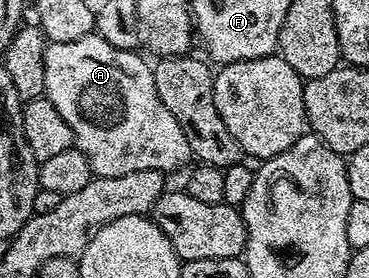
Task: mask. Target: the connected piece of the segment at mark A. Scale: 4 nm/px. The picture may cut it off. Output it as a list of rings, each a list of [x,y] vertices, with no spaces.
[[[93,33],[86,37],[78,37],[78,41],[48,43],[44,49],[44,68],[46,69],[44,95],[52,102],[54,109],[58,109],[58,113],[62,113],[66,125],[70,125],[74,146],[90,161],[93,176],[122,177],[125,173],[138,173],[138,169],[154,169],[155,171],[171,173],[171,171],[178,170],[179,167],[185,166],[184,168],[187,168],[189,166],[188,159],[191,160],[193,154],[186,141],[186,133],[182,133],[182,125],[178,125],[178,121],[174,121],[174,113],[170,113],[170,109],[166,109],[166,105],[162,105],[162,101],[158,97],[158,89],[154,89],[152,67],[140,56],[140,53],[118,49],[114,45],[110,45],[110,41],[106,41],[101,35]]]

